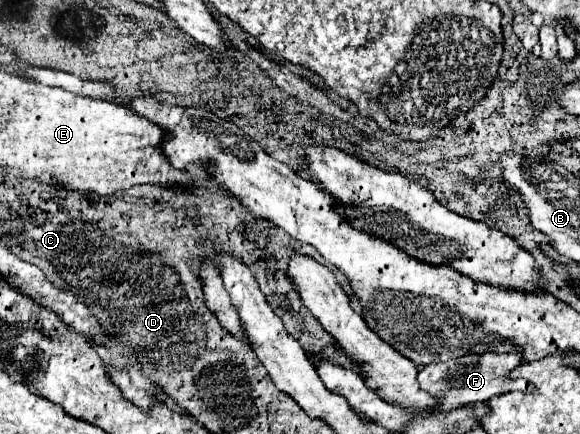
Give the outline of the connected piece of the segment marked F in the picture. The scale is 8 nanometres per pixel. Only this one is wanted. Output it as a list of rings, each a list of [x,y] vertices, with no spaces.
[[[508,352],[508,354],[466,354],[466,356],[460,356],[460,358],[454,358],[454,360],[448,360],[448,362],[436,362],[436,364],[430,364],[430,366],[424,366],[424,370],[418,372],[418,382],[420,382],[420,388],[426,390],[430,396],[436,398],[438,402],[438,408],[434,410],[440,410],[440,412],[448,412],[452,408],[458,408],[458,406],[466,406],[468,402],[488,402],[492,396],[500,396],[500,394],[506,394],[506,392],[512,392],[512,390],[521,390],[522,392],[531,392],[532,384],[522,378],[518,380],[510,380],[508,374],[522,362],[522,356],[520,352]]]

